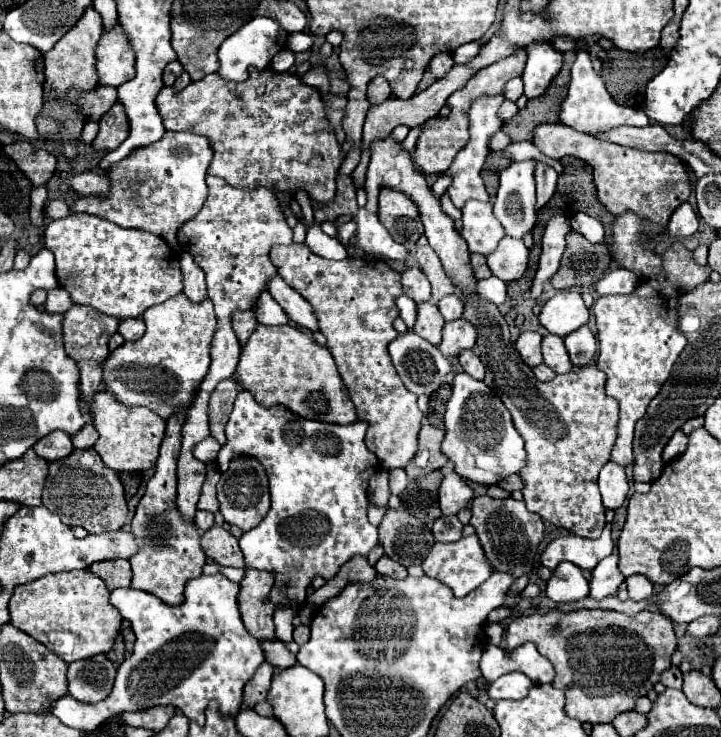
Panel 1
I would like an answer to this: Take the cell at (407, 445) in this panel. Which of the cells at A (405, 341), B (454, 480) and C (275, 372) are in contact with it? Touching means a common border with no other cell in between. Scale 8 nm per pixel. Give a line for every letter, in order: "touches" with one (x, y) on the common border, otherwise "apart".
A: touches (395, 369)
B: apart
C: touches (343, 381)

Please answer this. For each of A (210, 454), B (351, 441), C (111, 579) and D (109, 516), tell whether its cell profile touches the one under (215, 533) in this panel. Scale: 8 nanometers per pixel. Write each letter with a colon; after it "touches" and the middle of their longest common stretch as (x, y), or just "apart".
A: apart
B: touches (242, 553)
C: apart
D: apart

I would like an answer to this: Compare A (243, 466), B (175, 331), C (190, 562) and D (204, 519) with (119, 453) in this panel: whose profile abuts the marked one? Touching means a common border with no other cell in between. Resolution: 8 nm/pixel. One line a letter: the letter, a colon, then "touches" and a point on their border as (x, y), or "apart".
A: apart
B: touches (133, 405)
C: touches (161, 443)
D: apart

